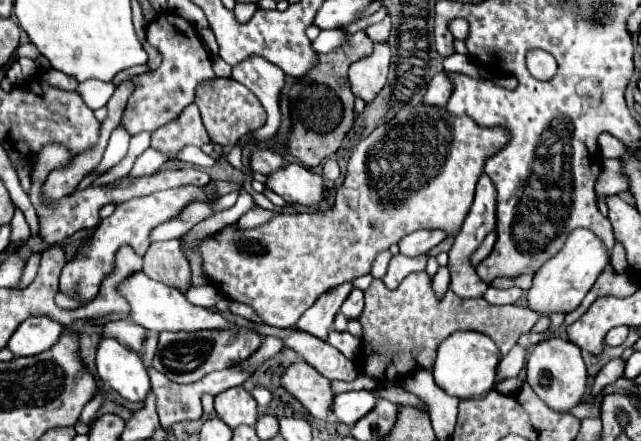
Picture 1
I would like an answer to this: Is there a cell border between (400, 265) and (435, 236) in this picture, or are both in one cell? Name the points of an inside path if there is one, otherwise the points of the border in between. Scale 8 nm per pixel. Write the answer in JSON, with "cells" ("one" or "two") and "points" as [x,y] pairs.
{"cells":"two","points":[[400,253],[403,254],[403,256],[408,256],[409,258],[414,258],[420,255],[428,255]]}

